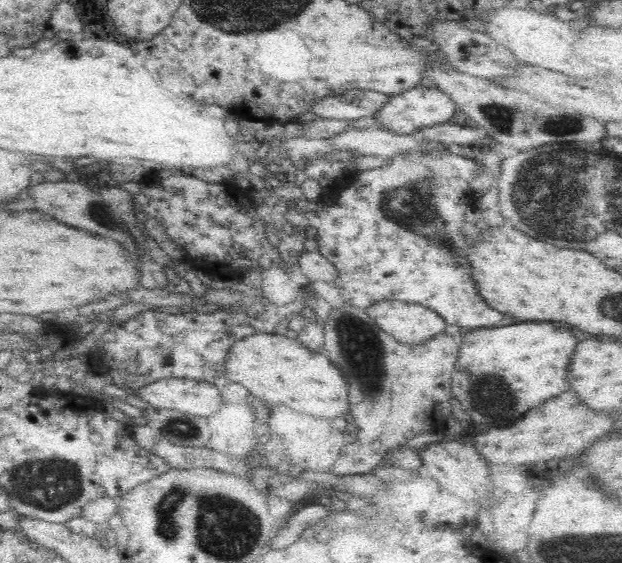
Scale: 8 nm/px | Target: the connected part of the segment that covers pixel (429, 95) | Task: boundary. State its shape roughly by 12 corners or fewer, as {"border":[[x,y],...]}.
{"border":[[442,89],[392,95],[369,122],[399,135],[451,123],[456,108]]}

